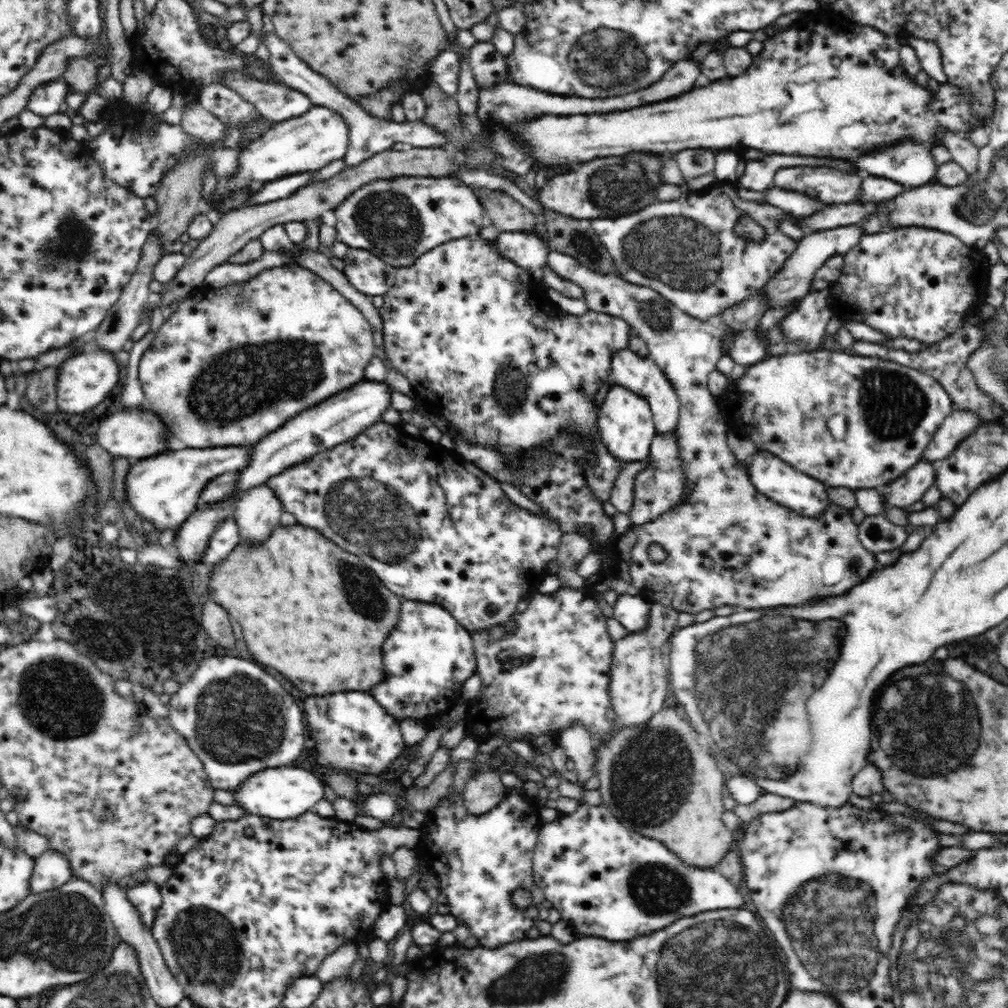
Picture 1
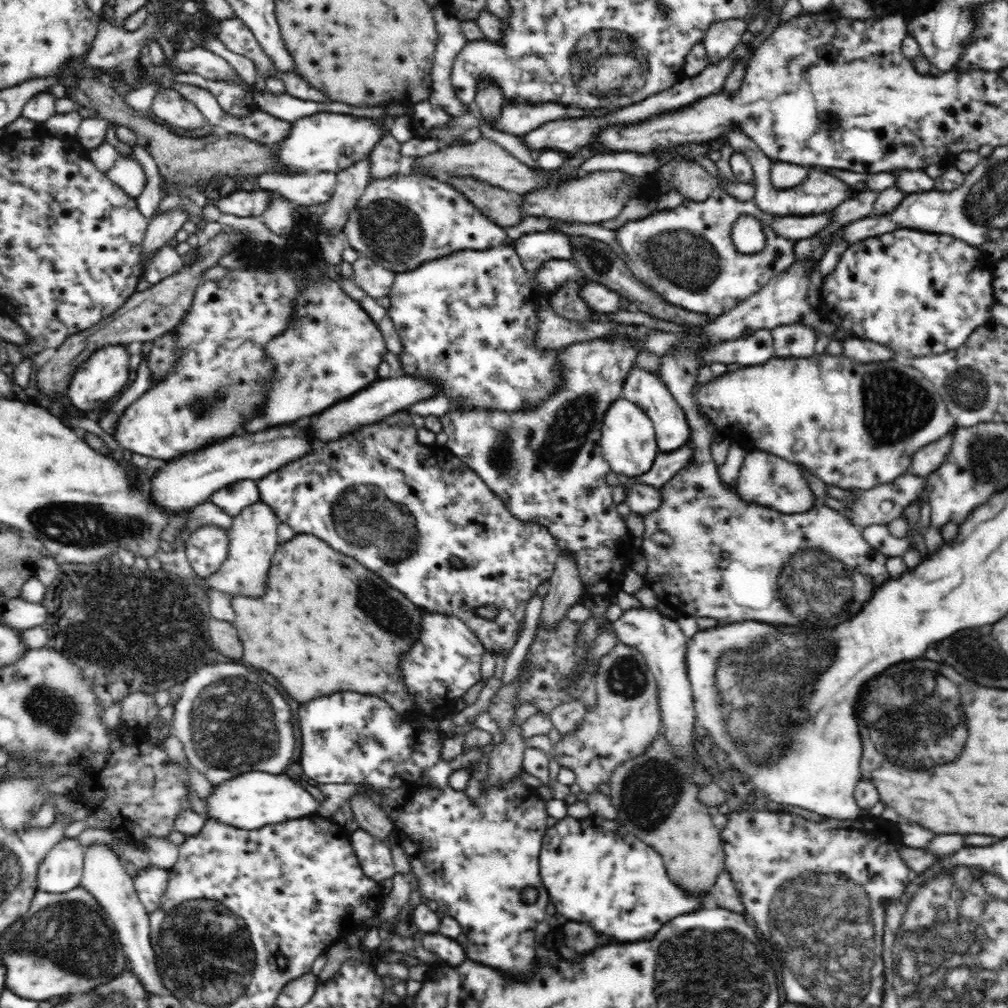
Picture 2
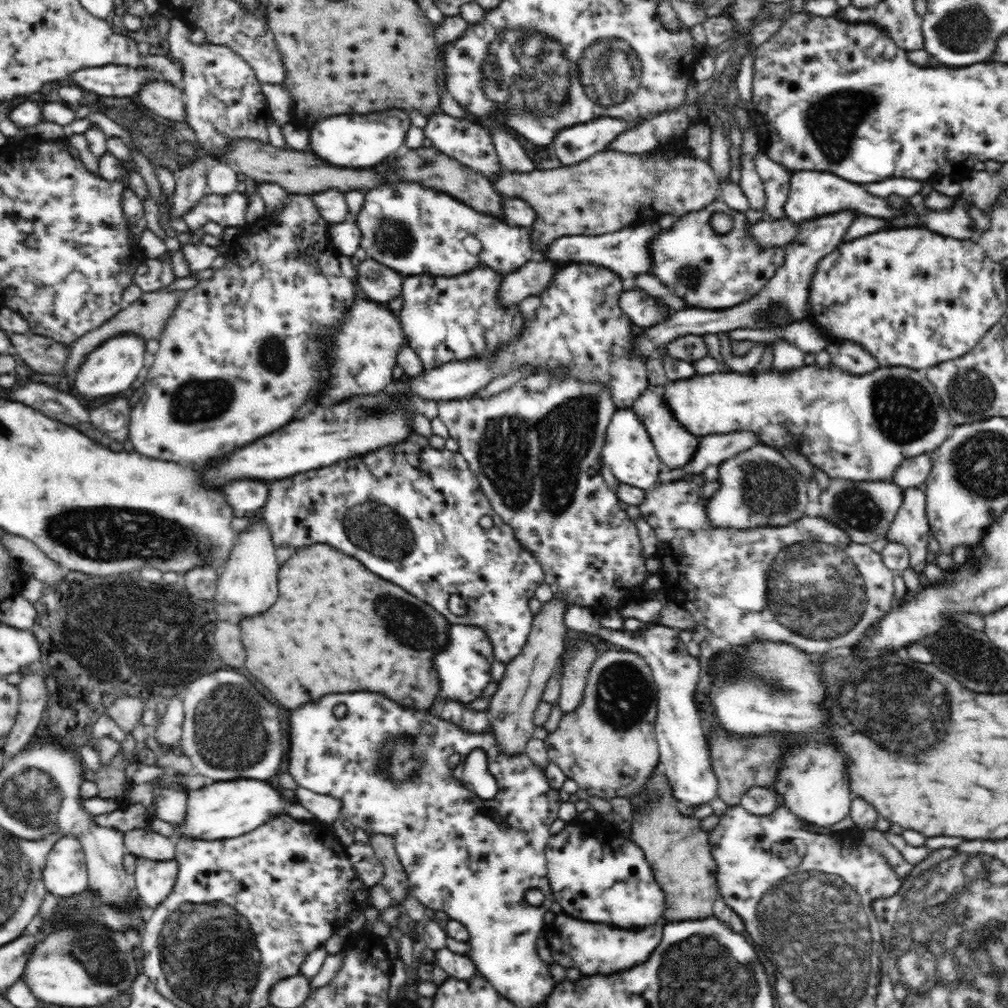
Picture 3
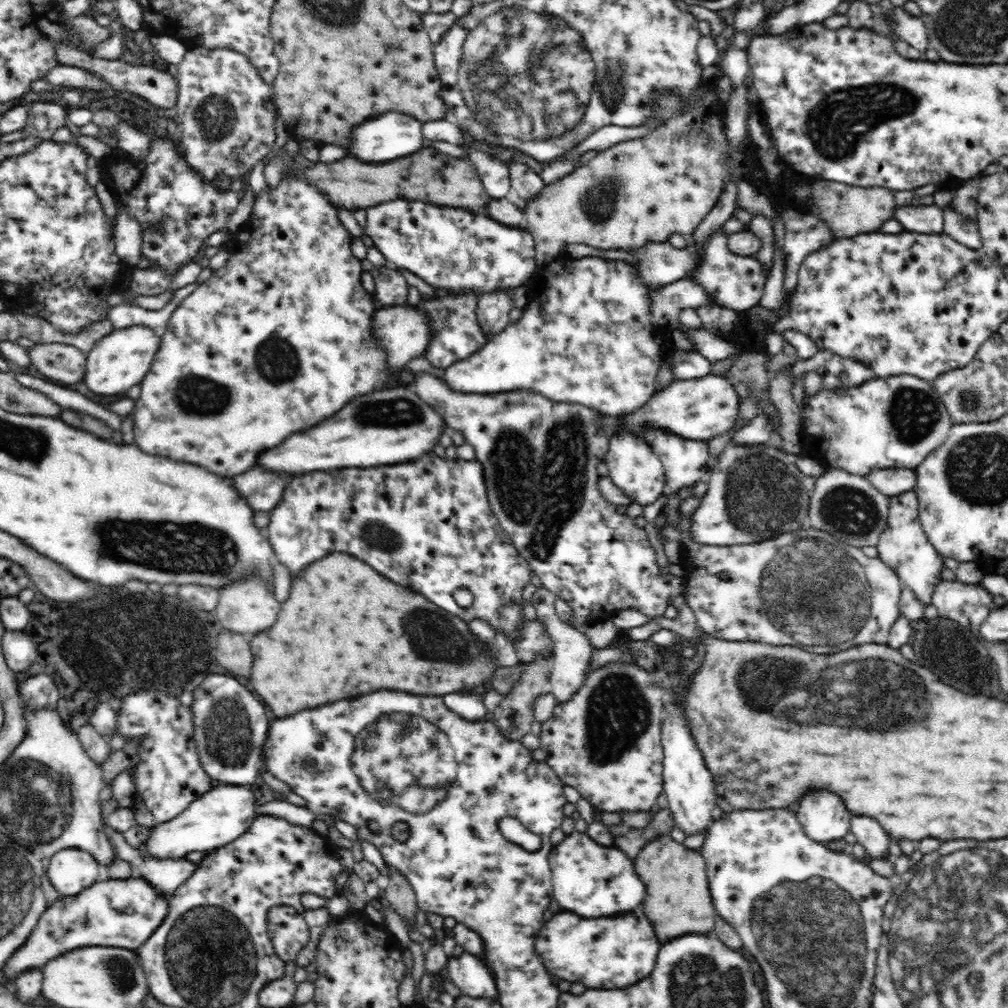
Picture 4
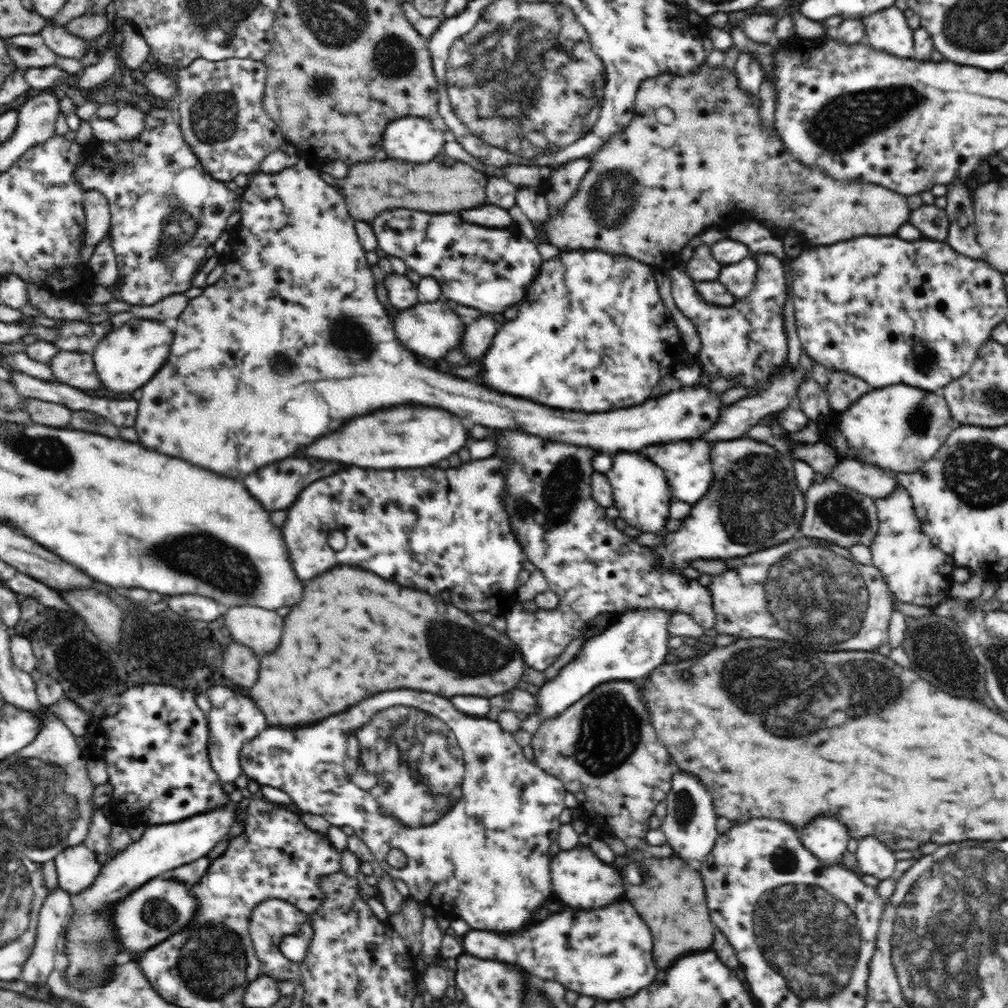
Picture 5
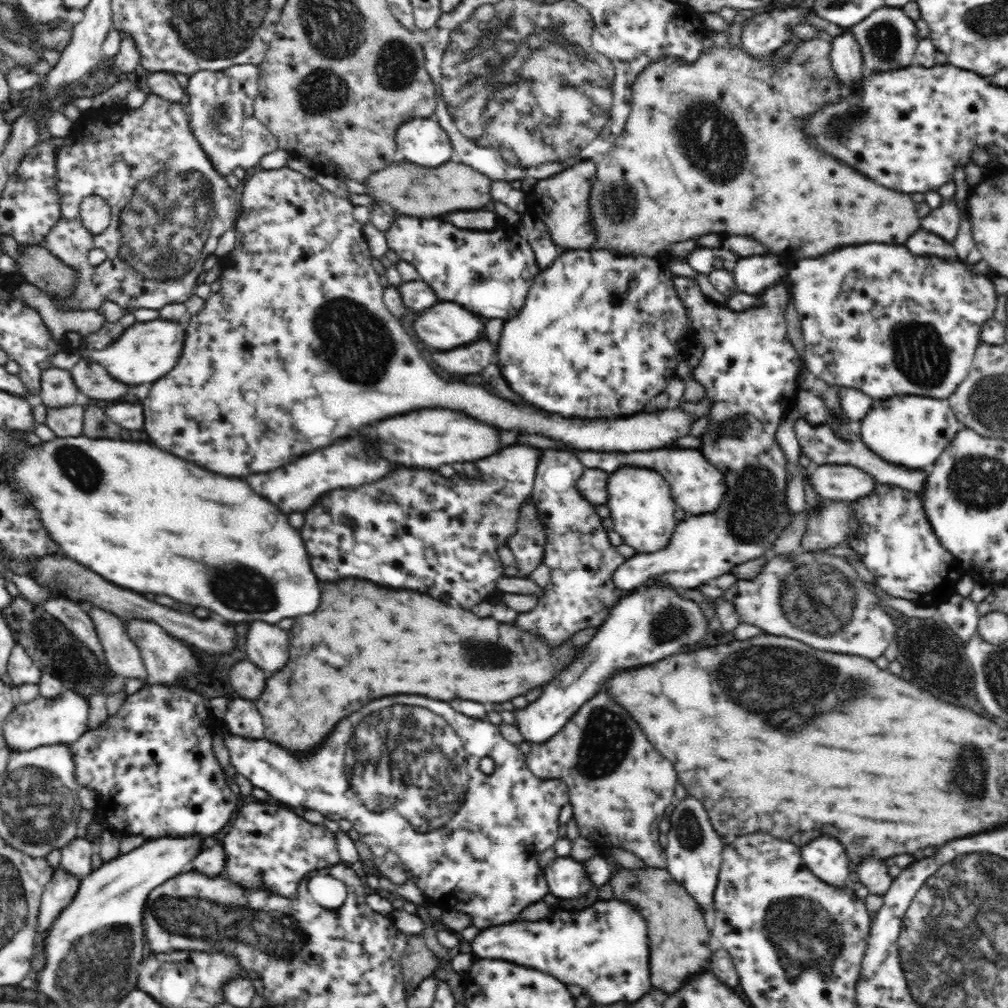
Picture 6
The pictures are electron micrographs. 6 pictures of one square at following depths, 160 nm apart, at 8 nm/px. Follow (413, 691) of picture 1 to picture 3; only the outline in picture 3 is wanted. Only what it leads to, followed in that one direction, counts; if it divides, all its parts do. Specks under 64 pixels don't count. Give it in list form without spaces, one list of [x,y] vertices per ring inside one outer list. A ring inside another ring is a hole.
[[[448,624],[448,644],[434,656],[434,666],[440,677],[440,692],[438,697],[460,701],[472,702],[481,698],[484,688],[490,684],[490,666],[494,662],[492,641],[484,629],[472,625]]]

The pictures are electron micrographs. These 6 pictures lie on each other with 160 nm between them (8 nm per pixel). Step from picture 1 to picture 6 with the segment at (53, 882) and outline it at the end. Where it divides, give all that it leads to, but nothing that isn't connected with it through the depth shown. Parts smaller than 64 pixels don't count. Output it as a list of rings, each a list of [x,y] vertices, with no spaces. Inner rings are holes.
[[[76,837],[60,849],[61,867],[82,880],[93,872],[92,854],[96,851],[97,847],[88,839]]]

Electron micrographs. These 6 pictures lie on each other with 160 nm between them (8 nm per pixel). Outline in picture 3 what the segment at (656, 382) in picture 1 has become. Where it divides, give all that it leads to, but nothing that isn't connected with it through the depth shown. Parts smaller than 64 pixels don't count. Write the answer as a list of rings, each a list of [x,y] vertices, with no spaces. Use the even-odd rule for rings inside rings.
[[[652,386],[646,392],[642,392],[636,400],[634,400],[633,411],[639,417],[640,422],[644,425],[647,433],[650,435],[650,440],[655,446],[657,455],[662,463],[670,470],[676,470],[680,466],[686,466],[696,448],[698,448],[699,437],[688,432],[675,418],[673,412],[663,399],[662,392]]]

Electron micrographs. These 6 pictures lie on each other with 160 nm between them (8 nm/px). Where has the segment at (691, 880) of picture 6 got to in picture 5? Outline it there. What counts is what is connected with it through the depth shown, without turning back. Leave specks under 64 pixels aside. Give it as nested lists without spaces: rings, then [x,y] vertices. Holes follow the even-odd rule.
[[[679,769],[672,777],[672,784],[671,792],[666,799],[667,813],[662,819],[660,828],[667,838],[668,846],[673,850],[672,856],[682,859],[684,863],[700,871],[718,838],[716,831],[718,816],[715,815],[712,794],[695,774],[688,774]]]

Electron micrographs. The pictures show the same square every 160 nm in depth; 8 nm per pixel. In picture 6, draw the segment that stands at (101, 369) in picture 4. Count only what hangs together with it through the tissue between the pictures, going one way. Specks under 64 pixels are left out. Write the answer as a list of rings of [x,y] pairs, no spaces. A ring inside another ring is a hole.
[[[152,320],[152,322],[134,323],[120,334],[118,342],[102,349],[90,347],[77,348],[81,358],[100,363],[116,381],[128,384],[128,387],[142,384],[154,384],[162,376],[166,376],[182,356],[186,328],[183,324],[170,320]]]

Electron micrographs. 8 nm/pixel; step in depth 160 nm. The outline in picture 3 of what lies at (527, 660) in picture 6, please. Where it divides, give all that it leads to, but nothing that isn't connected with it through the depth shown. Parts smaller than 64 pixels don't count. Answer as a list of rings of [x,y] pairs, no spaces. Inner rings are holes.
[[[312,544],[304,546],[300,552],[292,555],[292,558],[282,566],[282,570],[278,572],[278,588],[280,588],[280,596],[278,602],[264,612],[264,616],[256,616],[256,618],[246,618],[240,622],[242,628],[242,642],[246,646],[248,652],[248,660],[246,660],[246,668],[248,672],[258,678],[258,682],[270,690],[270,694],[274,696],[274,700],[278,700],[280,706],[284,708],[298,708],[306,702],[316,702],[318,698],[326,696],[326,694],[342,694],[342,692],[382,692],[388,698],[396,700],[402,706],[410,706],[410,708],[430,708],[434,699],[438,697],[440,692],[440,677],[438,672],[434,670],[432,658],[442,650],[442,646],[448,644],[448,624],[449,620],[440,614],[434,607],[426,604],[426,602],[418,599],[418,597],[408,594],[408,591],[376,574],[372,574],[368,568],[364,568],[364,564],[352,556],[346,556],[344,552],[338,552],[336,548],[330,547],[328,544]]]

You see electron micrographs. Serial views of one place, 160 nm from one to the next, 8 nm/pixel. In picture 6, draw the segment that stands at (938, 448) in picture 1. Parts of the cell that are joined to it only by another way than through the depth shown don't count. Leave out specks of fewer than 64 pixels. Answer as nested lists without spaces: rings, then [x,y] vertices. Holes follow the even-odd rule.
[[[823,464],[809,475],[816,494],[829,500],[858,500],[873,493],[876,482],[867,472],[847,464]]]

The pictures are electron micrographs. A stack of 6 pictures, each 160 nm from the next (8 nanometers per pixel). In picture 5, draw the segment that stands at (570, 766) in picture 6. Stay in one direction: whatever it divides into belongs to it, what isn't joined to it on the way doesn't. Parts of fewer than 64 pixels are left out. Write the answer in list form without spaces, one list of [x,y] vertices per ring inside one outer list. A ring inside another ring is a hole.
[[[602,682],[584,698],[568,706],[560,716],[552,720],[542,720],[540,728],[532,734],[531,746],[534,751],[533,764],[542,771],[559,778],[567,793],[578,800],[578,806],[594,822],[596,827],[606,824],[611,834],[617,836],[627,846],[634,858],[669,858],[673,854],[667,843],[653,846],[646,841],[648,820],[654,815],[654,808],[665,801],[672,789],[672,777],[678,772],[672,763],[664,744],[660,743],[650,724],[650,714],[640,702],[640,688],[634,682]]]

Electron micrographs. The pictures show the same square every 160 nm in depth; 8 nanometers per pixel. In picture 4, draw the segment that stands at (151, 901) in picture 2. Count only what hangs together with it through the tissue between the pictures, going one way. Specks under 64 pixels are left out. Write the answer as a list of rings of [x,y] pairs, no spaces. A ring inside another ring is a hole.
[[[106,824],[104,828],[115,856],[130,863],[136,876],[148,881],[152,887],[158,889],[160,895],[172,896],[173,892],[196,871],[197,864],[185,858],[160,860],[146,856],[140,848],[130,846],[123,833],[115,831]]]

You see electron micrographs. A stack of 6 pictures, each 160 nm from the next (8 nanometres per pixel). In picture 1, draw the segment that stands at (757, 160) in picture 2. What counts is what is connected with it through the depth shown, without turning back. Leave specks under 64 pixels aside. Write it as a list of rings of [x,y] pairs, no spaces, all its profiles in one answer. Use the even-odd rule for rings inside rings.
[[[774,184],[765,190],[763,195],[765,202],[769,205],[775,206],[785,213],[793,214],[798,218],[812,216],[825,207],[823,202],[804,193],[780,190]]]

